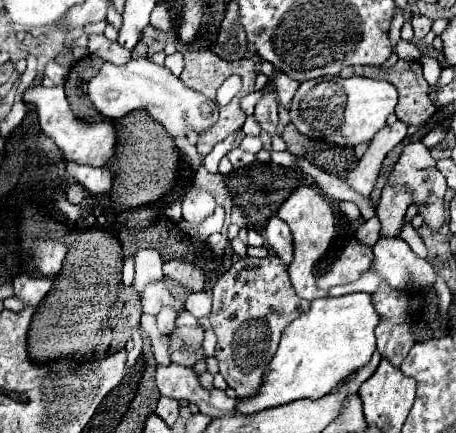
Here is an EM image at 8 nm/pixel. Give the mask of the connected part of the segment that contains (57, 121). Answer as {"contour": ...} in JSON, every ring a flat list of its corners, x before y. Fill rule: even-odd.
{"contour":[[33,86,25,92,25,102,33,104,37,108,41,130,61,148,67,162,87,164,87,166,105,166,115,156,117,130,115,130,113,122,93,122,93,124,89,124,89,122,83,122,81,118,77,118,71,112,69,102,67,102,61,86,53,86,53,88]]}

